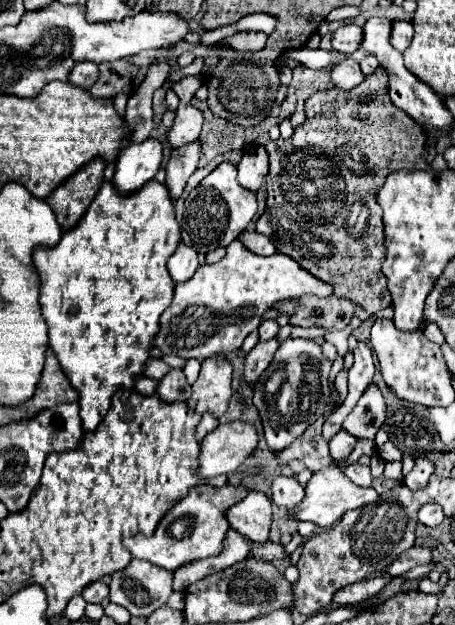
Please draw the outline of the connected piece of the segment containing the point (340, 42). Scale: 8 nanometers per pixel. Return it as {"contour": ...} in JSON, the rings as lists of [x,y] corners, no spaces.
{"contour":[[[346,23],[336,29],[336,33],[332,37],[332,49],[340,51],[344,55],[350,55],[362,45],[362,39],[364,39],[362,27],[358,27],[354,23]]]}

